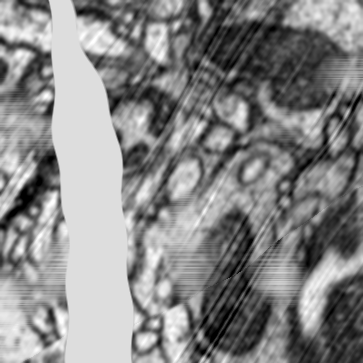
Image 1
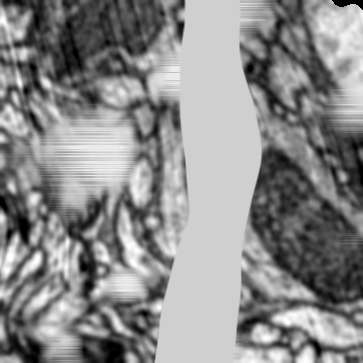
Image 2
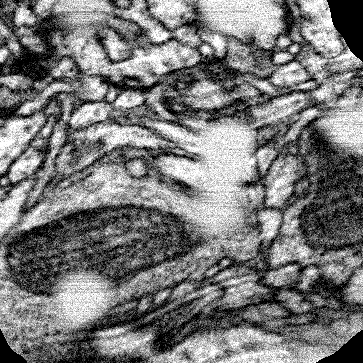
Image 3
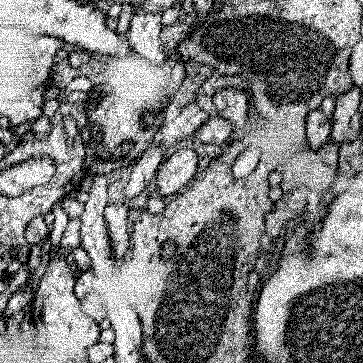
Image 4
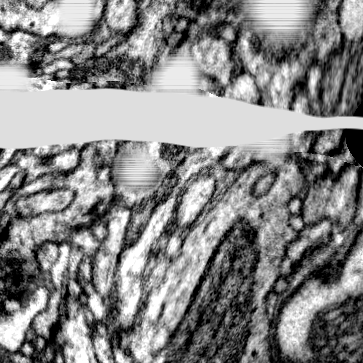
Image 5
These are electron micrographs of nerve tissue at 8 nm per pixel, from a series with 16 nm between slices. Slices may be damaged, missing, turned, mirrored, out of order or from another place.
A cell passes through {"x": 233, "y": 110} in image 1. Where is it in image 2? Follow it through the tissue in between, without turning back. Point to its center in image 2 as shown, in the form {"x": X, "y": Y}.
{"x": 120, "y": 91}

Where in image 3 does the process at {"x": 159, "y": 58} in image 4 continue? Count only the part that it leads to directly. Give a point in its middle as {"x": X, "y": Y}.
{"x": 291, "y": 74}

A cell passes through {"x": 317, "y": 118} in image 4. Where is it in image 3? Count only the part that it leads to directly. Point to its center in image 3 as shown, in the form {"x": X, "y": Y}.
{"x": 285, "y": 278}

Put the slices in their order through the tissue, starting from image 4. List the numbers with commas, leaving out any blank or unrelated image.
4, 1, 5, 2, 3

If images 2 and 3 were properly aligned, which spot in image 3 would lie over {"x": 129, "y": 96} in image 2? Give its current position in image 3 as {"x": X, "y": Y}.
{"x": 273, "y": 186}

